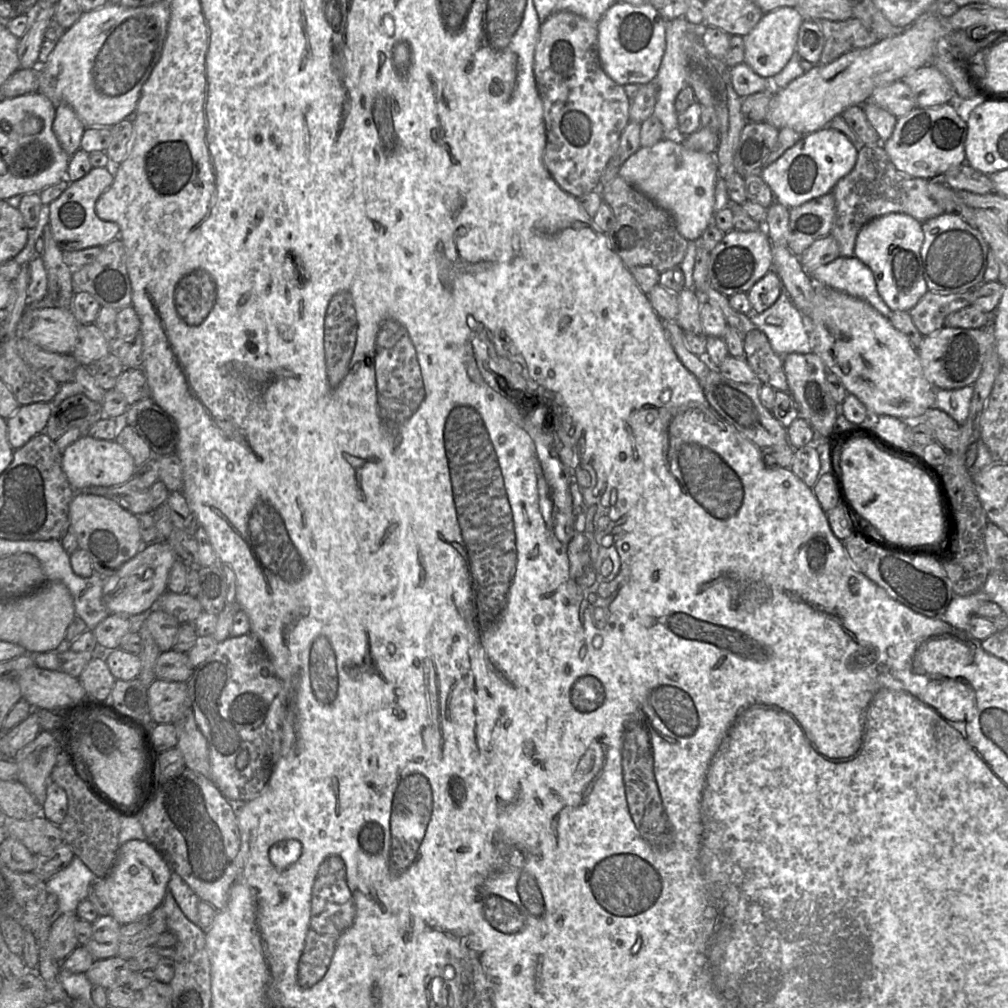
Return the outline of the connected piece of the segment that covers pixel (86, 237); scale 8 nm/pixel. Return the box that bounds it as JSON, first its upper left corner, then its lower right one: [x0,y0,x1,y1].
[49,167,119,251]

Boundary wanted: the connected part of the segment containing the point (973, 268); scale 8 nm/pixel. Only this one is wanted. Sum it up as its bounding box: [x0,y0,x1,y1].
[921,213,988,294]

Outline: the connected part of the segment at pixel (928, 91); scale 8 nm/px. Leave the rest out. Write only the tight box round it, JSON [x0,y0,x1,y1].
[901,65,954,108]

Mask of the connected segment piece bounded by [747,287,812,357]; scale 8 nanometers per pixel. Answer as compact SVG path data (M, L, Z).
M784 287L770 308L760 314L747 316L766 335L773 351L781 357L790 353L812 352L802 314Z

